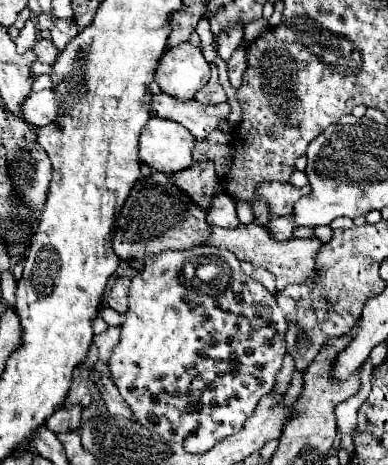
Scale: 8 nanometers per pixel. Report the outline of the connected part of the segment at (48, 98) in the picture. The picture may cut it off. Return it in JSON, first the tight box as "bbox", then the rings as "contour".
{"bbox":[23,90,59,126],"contour":[[[53,90],[33,92],[23,104],[23,118],[35,126],[47,126],[59,118],[57,94]]]}

